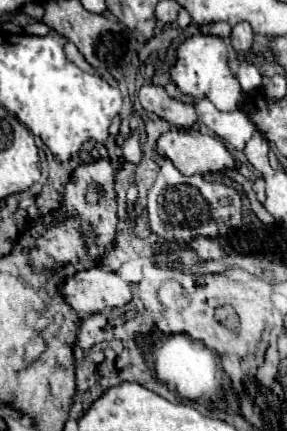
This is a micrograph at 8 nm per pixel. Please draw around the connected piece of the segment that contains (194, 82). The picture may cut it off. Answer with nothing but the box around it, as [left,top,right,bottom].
[172,35,242,111]

